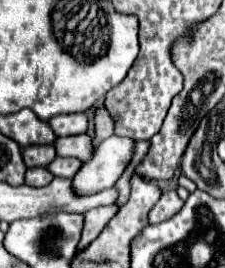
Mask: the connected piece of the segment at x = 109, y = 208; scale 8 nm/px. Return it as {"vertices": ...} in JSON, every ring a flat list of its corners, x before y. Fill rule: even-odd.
{"vertices":[[104,205,98,209,90,209,84,213,84,231,82,231,82,239,78,243,78,249,84,249,90,241,94,241,98,237,98,233,104,229,104,225,118,213,118,205]]}

